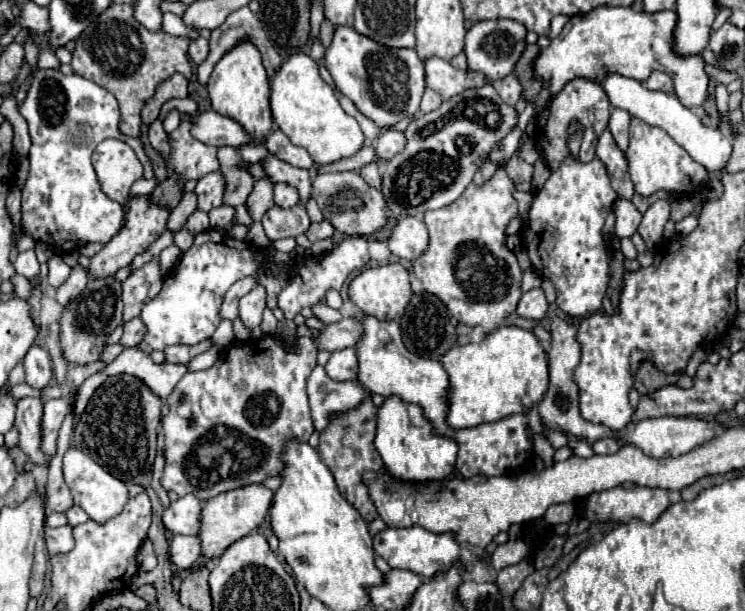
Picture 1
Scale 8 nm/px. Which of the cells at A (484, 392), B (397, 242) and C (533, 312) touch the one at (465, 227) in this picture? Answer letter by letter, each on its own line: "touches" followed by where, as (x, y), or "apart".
A: touches (497, 328)
B: touches (427, 240)
C: touches (517, 303)

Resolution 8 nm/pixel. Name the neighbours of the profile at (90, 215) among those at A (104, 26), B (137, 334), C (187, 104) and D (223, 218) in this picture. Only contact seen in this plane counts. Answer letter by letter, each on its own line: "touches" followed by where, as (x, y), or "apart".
A: touches (112, 96)
B: apart
C: apart
D: apart

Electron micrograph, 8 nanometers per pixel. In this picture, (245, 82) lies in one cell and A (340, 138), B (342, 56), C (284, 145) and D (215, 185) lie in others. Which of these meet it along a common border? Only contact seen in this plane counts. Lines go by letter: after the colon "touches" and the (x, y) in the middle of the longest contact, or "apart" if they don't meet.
A: touches (269, 102)
B: apart
C: touches (268, 135)
D: apart

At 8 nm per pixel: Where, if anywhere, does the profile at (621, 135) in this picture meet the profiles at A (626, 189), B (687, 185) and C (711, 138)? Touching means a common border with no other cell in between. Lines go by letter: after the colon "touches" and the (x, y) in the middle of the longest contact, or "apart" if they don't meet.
A: touches (615, 140)
B: touches (628, 133)
C: touches (624, 109)

